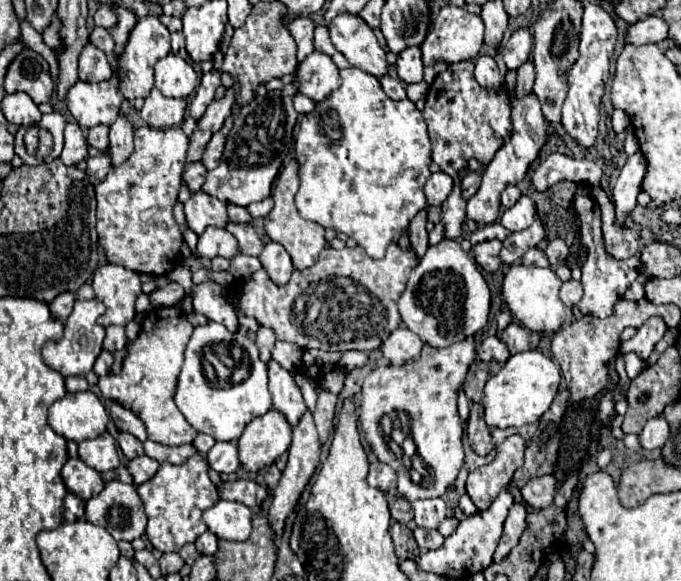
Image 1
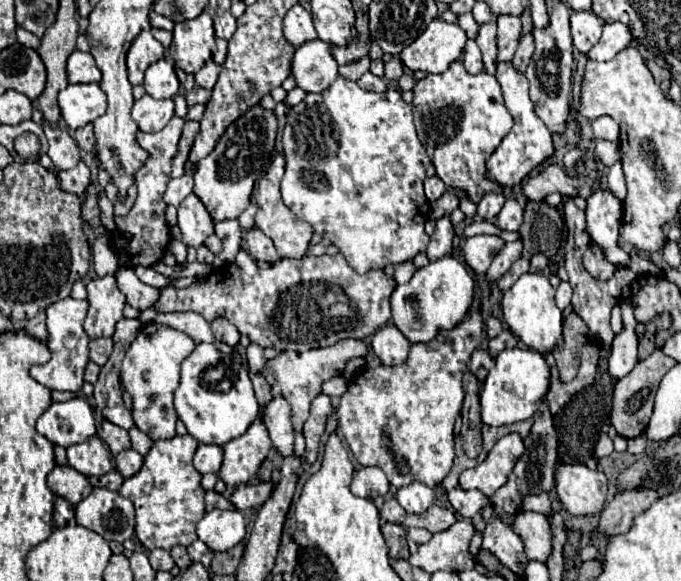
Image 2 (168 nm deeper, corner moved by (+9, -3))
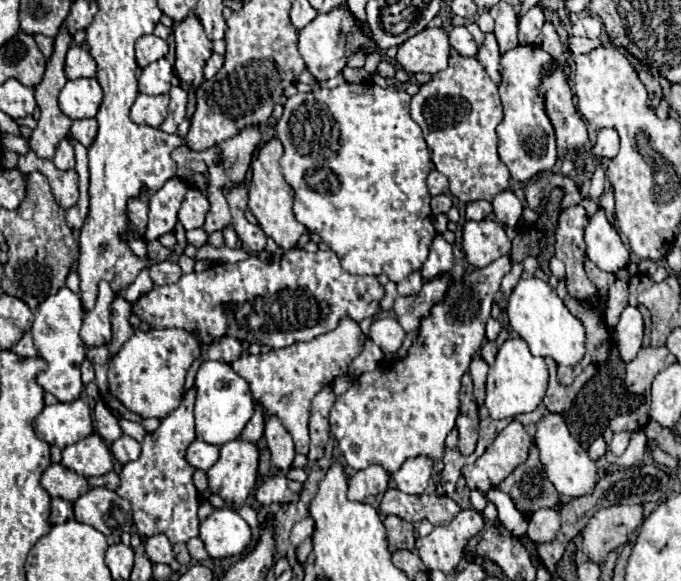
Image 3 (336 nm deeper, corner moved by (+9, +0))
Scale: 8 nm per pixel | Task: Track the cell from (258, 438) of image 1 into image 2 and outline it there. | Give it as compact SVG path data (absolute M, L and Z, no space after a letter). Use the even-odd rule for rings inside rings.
M256 419L244 435L228 441L222 449L224 461L218 475L224 479L226 485L236 487L248 483L248 479L256 475L272 445L270 435L266 433L266 425Z

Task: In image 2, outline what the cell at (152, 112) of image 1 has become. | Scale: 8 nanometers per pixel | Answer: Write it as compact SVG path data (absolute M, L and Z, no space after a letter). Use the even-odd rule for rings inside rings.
M144 95L132 107L132 119L136 121L138 129L146 131L146 133L164 129L172 117L174 117L174 101L172 99L158 101L150 95Z

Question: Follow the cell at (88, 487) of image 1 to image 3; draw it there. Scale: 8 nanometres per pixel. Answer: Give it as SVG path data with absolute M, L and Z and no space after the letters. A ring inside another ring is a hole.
M50 464L46 468L46 472L42 474L42 486L52 498L64 498L68 502L74 502L90 490L84 476L68 470L62 464Z

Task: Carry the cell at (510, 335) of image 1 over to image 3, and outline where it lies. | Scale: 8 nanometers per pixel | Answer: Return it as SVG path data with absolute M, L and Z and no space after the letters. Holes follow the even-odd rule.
M484 342L484 346L480 348L480 356L482 356L482 360L486 360L490 366L494 364L496 352L498 352L498 344L496 344L496 342Z

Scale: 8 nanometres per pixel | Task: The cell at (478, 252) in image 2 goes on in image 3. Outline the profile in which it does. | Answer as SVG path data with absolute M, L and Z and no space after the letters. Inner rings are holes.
M496 220L466 222L462 246L466 252L466 260L476 268L484 268L496 258L510 254L510 240L502 224Z

